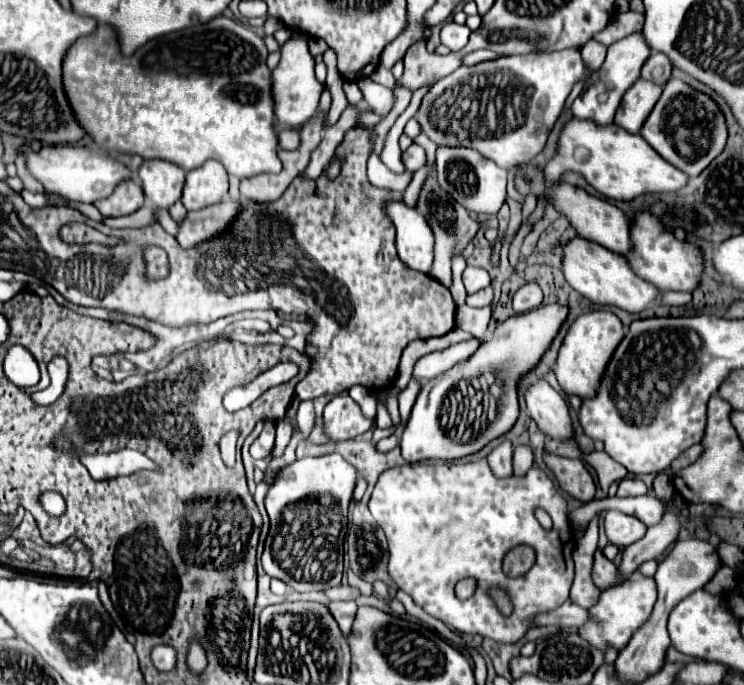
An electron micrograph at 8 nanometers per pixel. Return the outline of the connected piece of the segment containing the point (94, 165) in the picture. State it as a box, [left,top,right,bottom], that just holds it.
[19,144,131,204]

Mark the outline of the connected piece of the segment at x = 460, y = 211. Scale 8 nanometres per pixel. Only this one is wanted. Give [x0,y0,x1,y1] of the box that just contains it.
[417,172,479,288]

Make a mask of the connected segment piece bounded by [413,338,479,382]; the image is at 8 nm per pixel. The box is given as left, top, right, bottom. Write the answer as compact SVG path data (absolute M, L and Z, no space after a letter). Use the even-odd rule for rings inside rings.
M471 338L471 340L465 340L465 342L453 344L453 346L445 348L445 350L425 354L423 358L417 360L415 370L413 370L413 376L417 380L421 380L421 382L431 380L433 376L449 370L459 360L467 360L477 348L479 348L479 340L477 338Z

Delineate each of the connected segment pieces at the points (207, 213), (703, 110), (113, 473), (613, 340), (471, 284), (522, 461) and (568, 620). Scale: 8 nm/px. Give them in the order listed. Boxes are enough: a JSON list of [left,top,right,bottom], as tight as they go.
[[177,202,239,248],[641,78,727,176],[81,450,159,480],[555,312,623,400],[463,266,491,294],[513,446,533,476],[535,600,591,626]]

